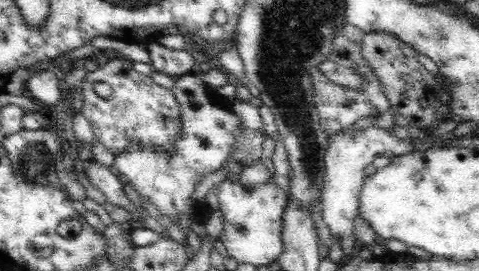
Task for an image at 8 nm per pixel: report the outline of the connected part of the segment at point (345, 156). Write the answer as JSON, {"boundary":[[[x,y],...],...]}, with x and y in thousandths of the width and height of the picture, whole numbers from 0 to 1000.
{"boundary":[[[766,461],[758,487],[731,483],[727,494],[710,494],[708,506],[687,513],[674,587],[676,631],[674,675],[670,694],[670,786],[674,812],[687,845],[706,867],[716,904],[720,941],[737,941],[749,915],[749,897],[739,878],[735,815],[743,801],[743,779],[749,771],[752,720],[760,683],[764,683],[764,649],[760,620],[777,605],[785,579],[837,576],[852,565],[848,535],[856,520],[833,517],[820,491],[804,491],[793,476],[783,476]]]}

